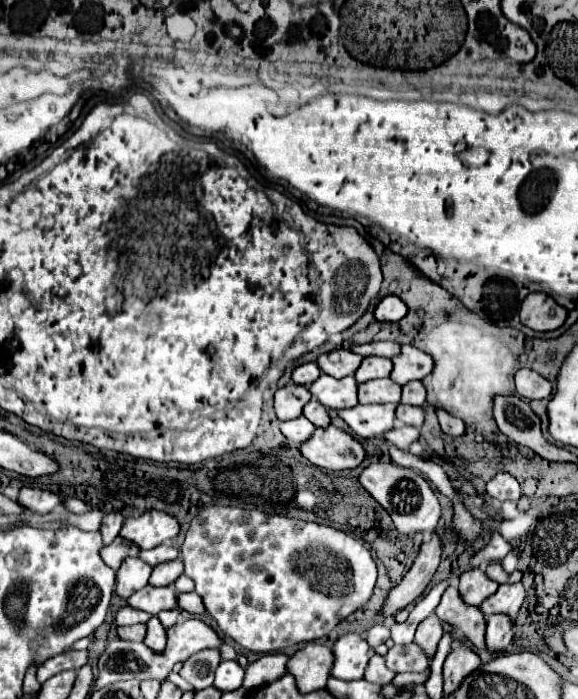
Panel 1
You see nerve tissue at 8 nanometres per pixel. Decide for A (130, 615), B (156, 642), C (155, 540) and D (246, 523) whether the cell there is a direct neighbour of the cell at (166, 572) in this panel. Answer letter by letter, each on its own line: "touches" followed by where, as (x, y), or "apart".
A: apart
B: apart
C: apart
D: touches (182, 563)

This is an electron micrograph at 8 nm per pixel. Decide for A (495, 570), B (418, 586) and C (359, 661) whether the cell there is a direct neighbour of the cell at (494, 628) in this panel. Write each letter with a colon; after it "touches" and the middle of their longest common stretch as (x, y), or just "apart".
A: apart
B: apart
C: apart

